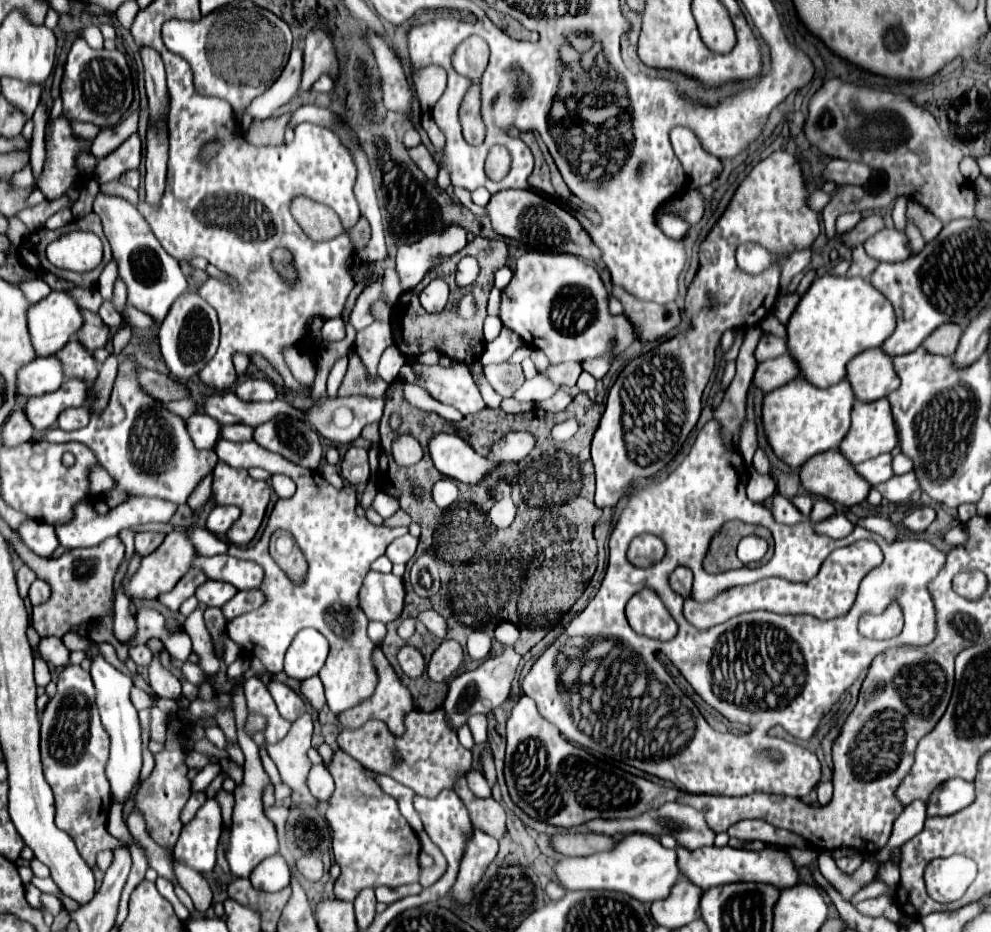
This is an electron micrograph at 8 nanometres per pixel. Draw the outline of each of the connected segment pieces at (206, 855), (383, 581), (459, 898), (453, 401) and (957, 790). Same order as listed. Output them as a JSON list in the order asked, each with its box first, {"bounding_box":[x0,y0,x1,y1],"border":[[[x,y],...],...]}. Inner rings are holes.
[{"bounding_box":[173,797,221,873],"border":[[[211,797],[199,807],[197,815],[183,825],[173,855],[195,871],[209,873],[215,867],[215,851],[221,829],[221,805],[215,797]]]},{"bounding_box":[359,571,403,623],"border":[[[369,571],[363,587],[359,591],[361,609],[369,621],[391,623],[401,617],[403,611],[403,581],[395,575],[383,575],[377,571]]]},{"bounding_box":[451,829,499,905],"border":[[[479,829],[473,831],[473,839],[469,841],[463,861],[461,861],[461,869],[459,869],[459,877],[451,889],[451,897],[459,903],[459,905],[469,905],[473,895],[475,895],[475,885],[483,879],[489,863],[495,859],[499,847],[497,841],[493,837],[489,837],[487,833],[481,833]]]},{"bounding_box":[419,363,485,415],"border":[[[453,363],[449,369],[439,365],[419,365],[419,373],[421,387],[425,387],[441,403],[459,409],[463,415],[471,415],[485,407],[467,365]]]},{"bounding_box":[927,777,975,817],"border":[[[959,777],[943,781],[927,799],[927,813],[931,817],[943,817],[943,815],[953,815],[959,809],[967,807],[975,797],[973,783],[963,781]]]}]

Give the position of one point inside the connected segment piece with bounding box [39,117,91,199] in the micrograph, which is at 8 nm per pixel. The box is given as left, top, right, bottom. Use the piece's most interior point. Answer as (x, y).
(61, 171)

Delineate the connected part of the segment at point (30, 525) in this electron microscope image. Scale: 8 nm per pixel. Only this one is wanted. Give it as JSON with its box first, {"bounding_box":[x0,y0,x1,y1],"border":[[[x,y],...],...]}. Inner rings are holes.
{"bounding_box":[19,521,59,557],"border":[[[27,521],[19,527],[19,535],[23,543],[37,553],[39,557],[51,557],[55,549],[59,547],[59,539],[55,535],[55,529],[41,521]]]}

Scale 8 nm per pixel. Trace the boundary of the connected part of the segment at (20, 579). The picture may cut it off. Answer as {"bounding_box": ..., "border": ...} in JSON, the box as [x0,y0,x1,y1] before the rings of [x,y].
{"bounding_box":[17,565,37,599],"border":[[[23,565],[19,571],[17,571],[17,585],[19,585],[19,595],[25,599],[27,597],[27,591],[29,591],[29,587],[31,587],[31,583],[35,581],[37,577],[35,577],[35,573],[27,567],[27,565]]]}

